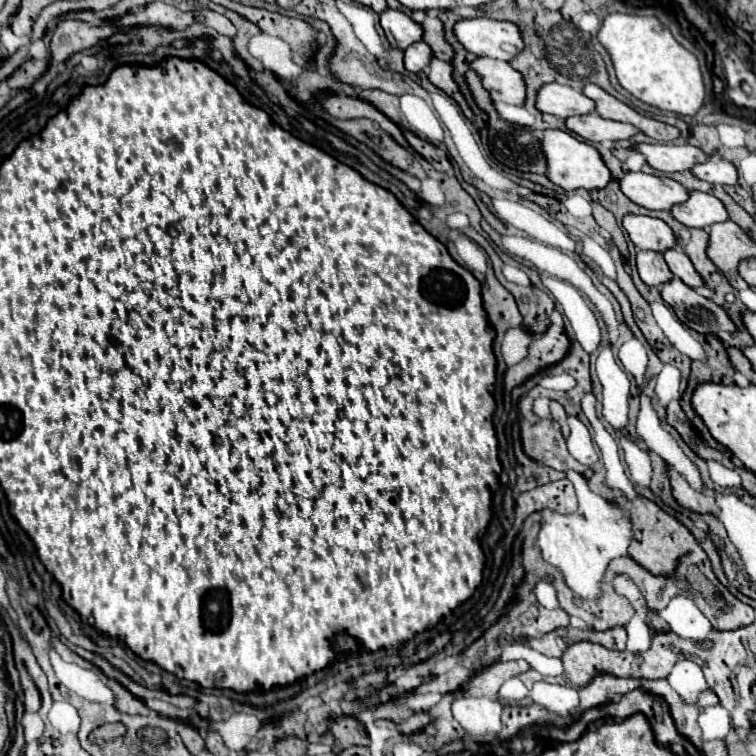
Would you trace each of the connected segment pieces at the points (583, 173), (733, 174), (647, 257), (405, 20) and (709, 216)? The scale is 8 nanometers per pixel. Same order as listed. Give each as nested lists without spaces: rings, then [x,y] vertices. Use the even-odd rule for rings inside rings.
[[[543,130],[539,134],[539,142],[547,160],[547,178],[555,186],[561,186],[563,190],[577,190],[577,188],[595,190],[605,188],[611,182],[611,172],[607,170],[607,166],[603,166],[599,152],[593,146],[577,140],[573,134],[563,130]]]
[[[711,156],[707,162],[703,164],[695,164],[691,168],[693,176],[697,176],[699,180],[705,180],[709,184],[735,184],[737,182],[737,170],[735,166],[719,156]]]
[[[637,250],[635,264],[637,264],[639,278],[647,286],[659,288],[663,282],[669,282],[673,278],[671,270],[667,268],[667,264],[663,262],[663,256],[659,252],[643,252],[643,250]]]
[[[385,10],[379,14],[379,24],[385,32],[391,32],[395,38],[395,48],[405,50],[413,42],[421,40],[423,30],[419,30],[419,24],[413,22],[407,14],[401,10]]]
[[[697,190],[689,192],[689,198],[685,202],[671,206],[669,212],[675,220],[679,220],[683,226],[689,228],[705,228],[709,224],[727,220],[725,206],[713,194]]]

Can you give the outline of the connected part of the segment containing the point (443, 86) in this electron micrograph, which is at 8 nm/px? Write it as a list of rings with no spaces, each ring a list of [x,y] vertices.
[[[431,58],[427,80],[429,80],[433,86],[437,86],[439,90],[443,90],[447,96],[451,96],[451,98],[459,104],[459,108],[461,108],[461,112],[465,114],[467,120],[473,120],[473,112],[469,110],[469,106],[467,106],[465,98],[461,96],[457,84],[453,82],[451,72],[453,72],[453,68],[451,68],[449,62],[443,62],[443,60],[437,60],[437,58]]]

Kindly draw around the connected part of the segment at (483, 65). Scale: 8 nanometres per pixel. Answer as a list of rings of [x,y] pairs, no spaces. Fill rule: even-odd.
[[[475,58],[471,70],[481,76],[483,88],[489,92],[493,102],[505,102],[521,106],[525,100],[523,76],[511,68],[509,62],[493,58]]]

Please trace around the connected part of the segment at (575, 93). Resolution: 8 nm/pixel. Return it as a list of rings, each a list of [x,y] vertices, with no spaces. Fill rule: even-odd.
[[[543,84],[537,92],[535,108],[545,114],[553,114],[559,118],[575,116],[575,114],[589,114],[595,110],[595,102],[587,98],[581,90],[563,84]]]

